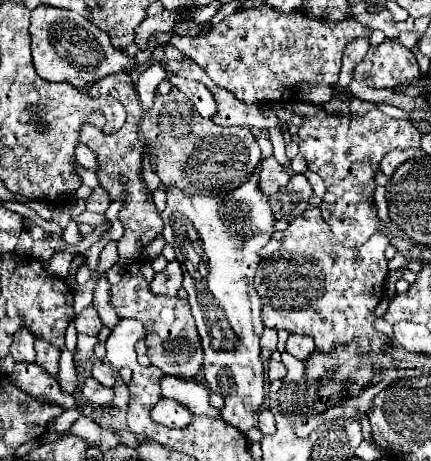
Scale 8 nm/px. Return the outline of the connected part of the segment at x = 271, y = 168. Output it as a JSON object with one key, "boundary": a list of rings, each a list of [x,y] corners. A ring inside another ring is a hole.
{"boundary":[[[268,157],[268,159],[264,159],[260,163],[260,179],[258,179],[258,183],[260,183],[262,193],[272,197],[276,191],[284,189],[288,185],[288,181],[290,181],[290,177],[286,175],[284,167],[274,157]]]}

